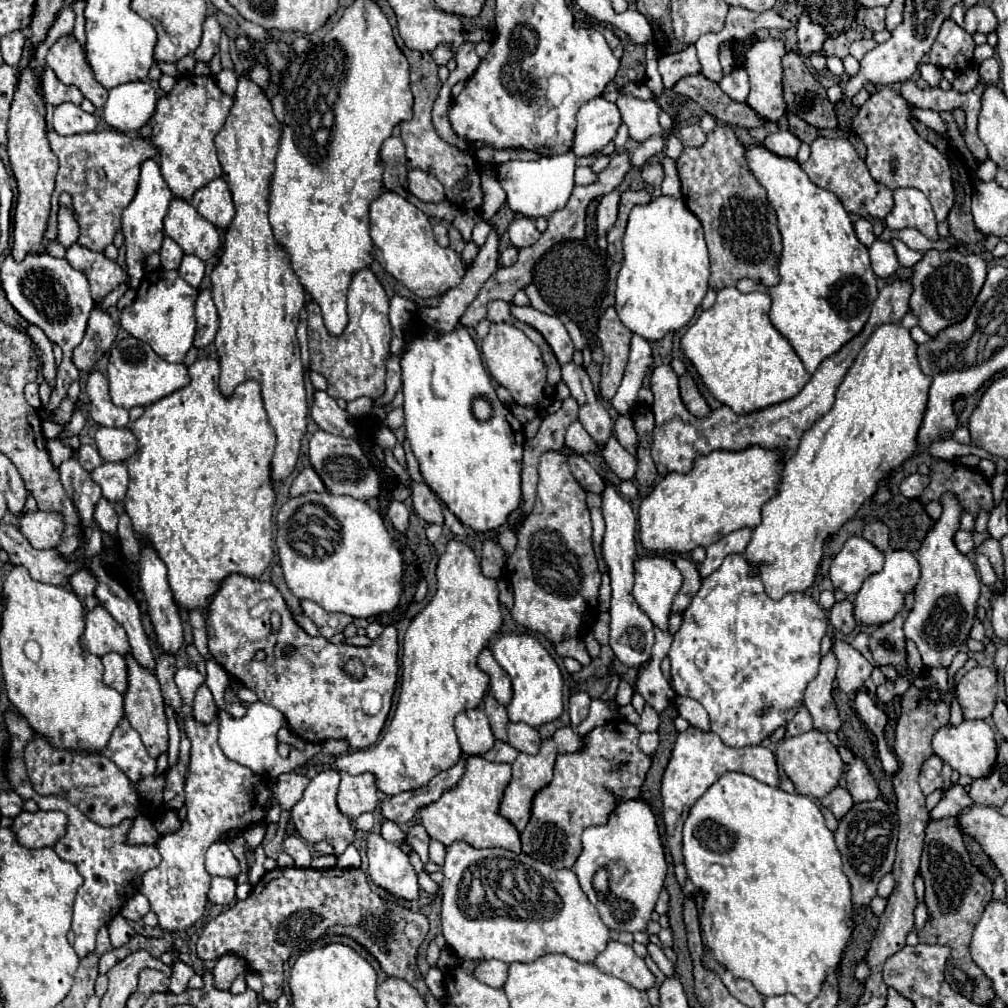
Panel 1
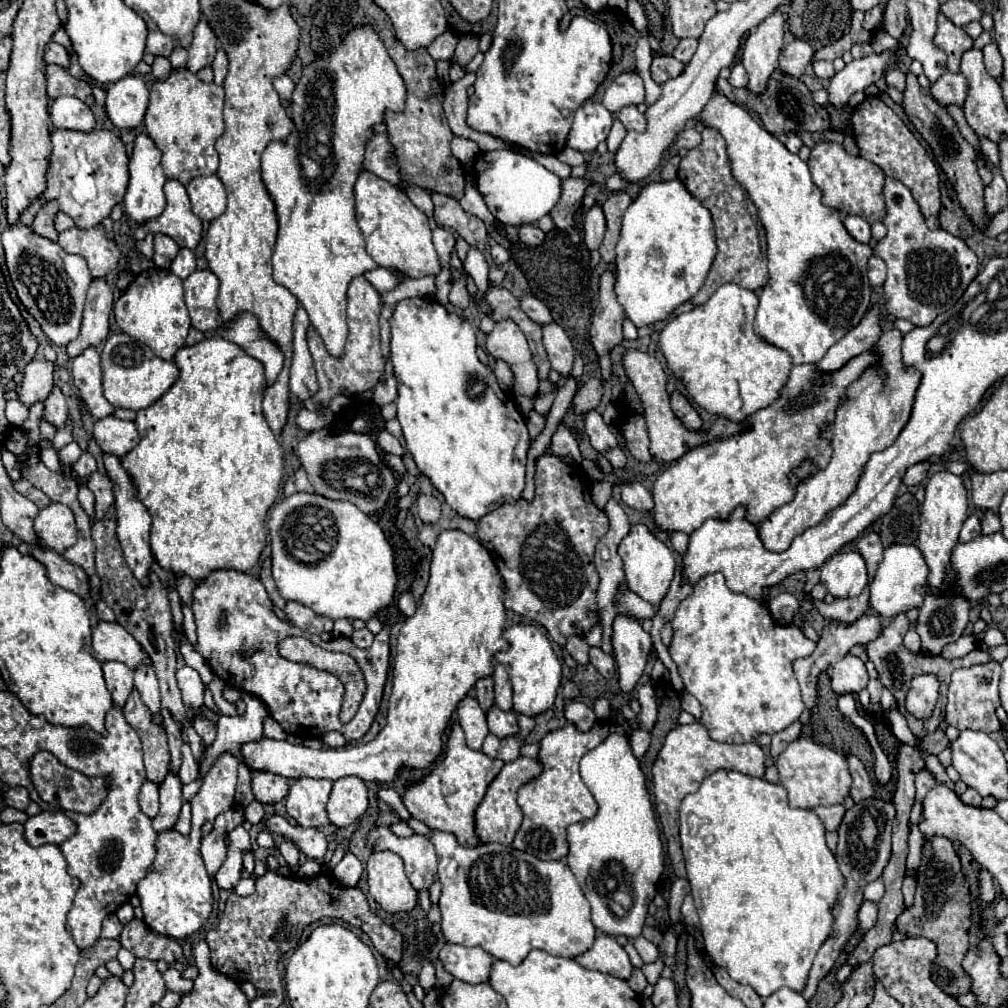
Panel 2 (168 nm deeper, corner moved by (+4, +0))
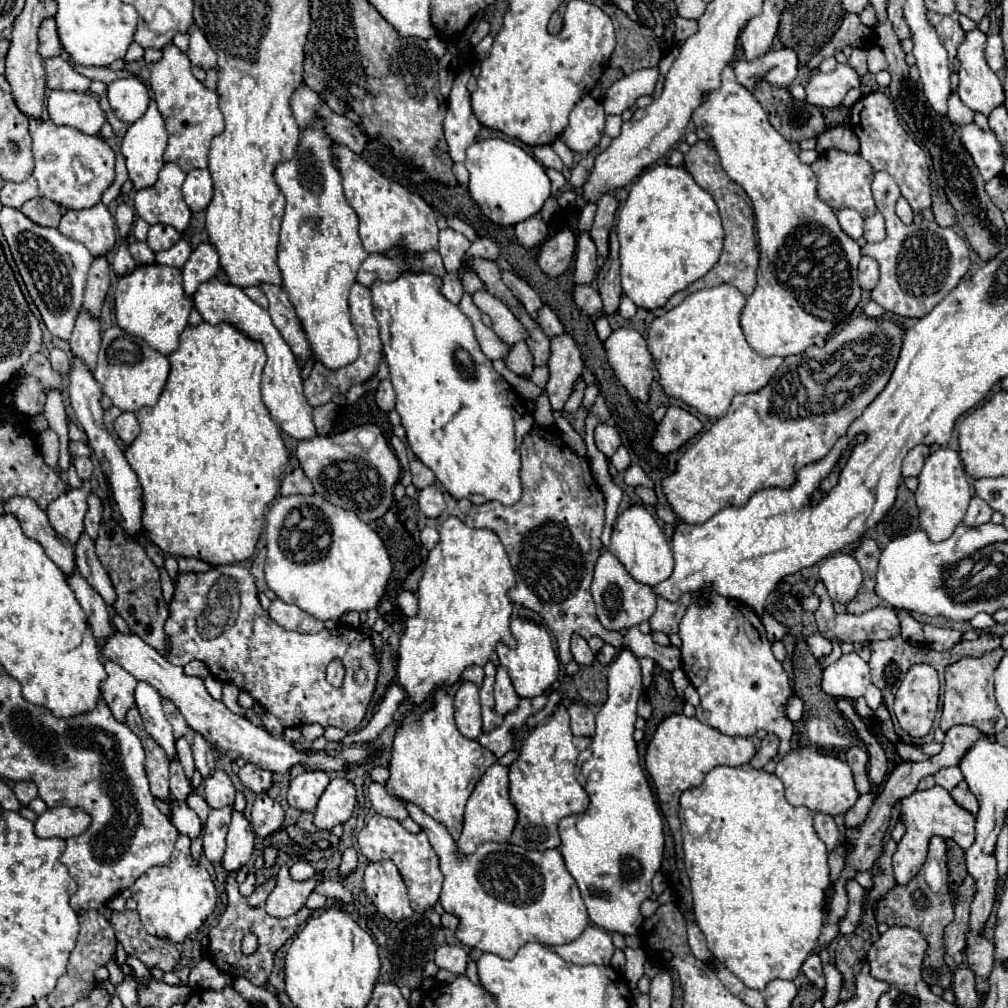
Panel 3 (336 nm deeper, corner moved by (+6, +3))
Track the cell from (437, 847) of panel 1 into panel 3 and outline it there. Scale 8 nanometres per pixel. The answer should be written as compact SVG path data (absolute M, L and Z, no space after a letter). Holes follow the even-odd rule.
M371 783L369 785L369 791L367 791L367 797L373 805L373 809L383 815L383 817L391 817L391 819L397 819L397 821L403 821L409 813L405 811L405 807L401 807L401 803L397 803L385 789L381 783Z

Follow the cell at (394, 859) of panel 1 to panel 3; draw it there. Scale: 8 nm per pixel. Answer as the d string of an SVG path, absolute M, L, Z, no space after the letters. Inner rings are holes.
M369 863L365 869L365 893L371 897L377 911L391 921L409 919L413 915L407 887L395 863Z

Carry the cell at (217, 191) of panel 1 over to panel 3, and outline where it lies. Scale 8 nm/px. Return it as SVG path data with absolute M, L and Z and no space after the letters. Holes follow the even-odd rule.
M193 169L187 173L183 183L183 197L193 213L207 209L213 197L213 181L207 169Z

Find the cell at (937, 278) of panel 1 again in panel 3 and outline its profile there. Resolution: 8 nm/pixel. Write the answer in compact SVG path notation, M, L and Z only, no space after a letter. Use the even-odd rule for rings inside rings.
M877 171L873 185L873 199L885 217L887 237L879 243L867 243L861 253L867 253L879 263L881 279L871 291L871 299L883 309L901 317L925 317L969 271L969 245L951 227L939 227L935 221L919 221L905 225L895 215L895 203L901 197L897 183L885 173Z

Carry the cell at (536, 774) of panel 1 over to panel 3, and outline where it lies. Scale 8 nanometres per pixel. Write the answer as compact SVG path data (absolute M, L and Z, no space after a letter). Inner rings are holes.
M495 763L485 771L481 781L475 785L475 789L465 805L465 823L463 823L463 833L457 841L457 853L471 855L481 843L487 843L487 841L507 843L509 841L513 827L517 823L517 811L507 795L507 783L509 783L507 773L509 773L507 767Z

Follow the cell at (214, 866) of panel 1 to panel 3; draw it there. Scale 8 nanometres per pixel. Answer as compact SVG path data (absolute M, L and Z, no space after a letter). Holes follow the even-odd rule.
M231 807L211 809L203 831L203 853L211 863L219 863L225 855L225 835L231 819Z

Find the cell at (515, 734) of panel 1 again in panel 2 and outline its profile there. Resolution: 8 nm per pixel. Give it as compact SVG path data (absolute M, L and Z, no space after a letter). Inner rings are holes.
M493 706L487 714L487 722L489 722L489 730L491 734L495 734L497 738L509 738L509 736L517 736L519 734L519 724L517 724L517 716L515 712L503 712L497 706Z

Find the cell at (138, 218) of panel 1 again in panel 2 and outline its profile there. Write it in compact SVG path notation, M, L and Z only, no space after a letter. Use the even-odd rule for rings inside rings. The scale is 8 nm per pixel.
M147 134L137 136L135 140L135 148L131 154L131 162L129 162L129 188L123 200L123 212L127 218L131 218L137 226L147 224L149 220L157 218L163 210L165 210L165 194L163 194L163 186L167 182L163 168L161 168L161 154L157 150L157 146L151 142L151 138Z

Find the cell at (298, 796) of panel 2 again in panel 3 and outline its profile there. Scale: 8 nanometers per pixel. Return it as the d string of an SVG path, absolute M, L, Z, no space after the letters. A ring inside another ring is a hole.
M305 771L291 781L287 801L301 811L315 811L317 801L329 785L329 781L331 779L325 771Z

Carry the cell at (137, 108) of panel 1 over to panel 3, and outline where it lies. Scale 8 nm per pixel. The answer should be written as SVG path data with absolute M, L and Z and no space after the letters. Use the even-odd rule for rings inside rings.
M137 77L117 79L107 87L107 99L117 119L131 125L135 123L149 105L149 89Z

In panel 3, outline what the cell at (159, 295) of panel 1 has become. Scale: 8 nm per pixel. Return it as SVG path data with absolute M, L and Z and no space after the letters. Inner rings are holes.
M139 265L133 273L119 277L115 289L115 319L117 325L141 339L163 355L173 353L179 347L179 335L187 327L189 311L193 309L191 299L183 291L183 279L179 267L167 265Z

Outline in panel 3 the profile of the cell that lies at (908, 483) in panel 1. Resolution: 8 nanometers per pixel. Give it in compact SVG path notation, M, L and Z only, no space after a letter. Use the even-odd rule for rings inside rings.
M915 445L903 459L903 477L917 477L921 473L925 459L929 457L929 451L931 449L927 445Z

